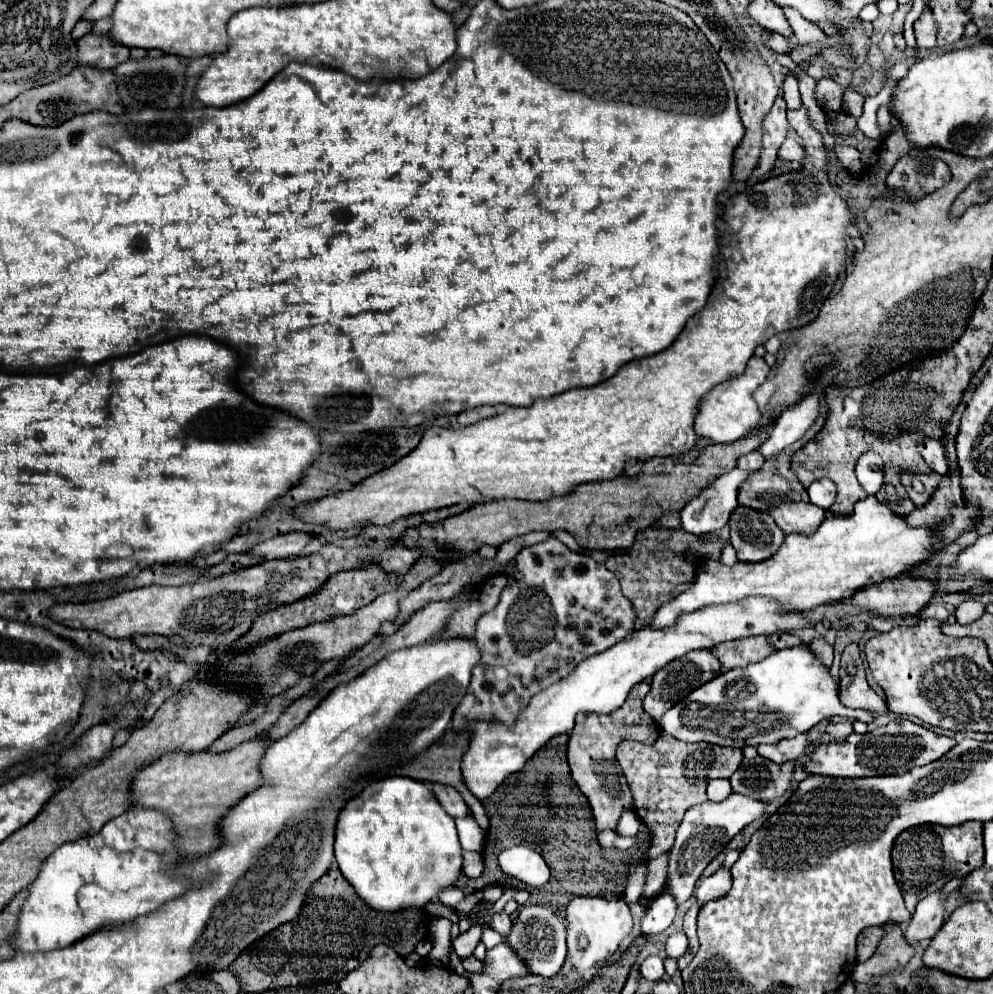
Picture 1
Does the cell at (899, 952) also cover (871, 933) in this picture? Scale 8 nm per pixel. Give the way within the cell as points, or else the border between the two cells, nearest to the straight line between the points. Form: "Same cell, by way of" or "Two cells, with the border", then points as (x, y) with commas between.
Two cells, with the border (857, 963), (867, 962), (876, 953), (880, 940), (883, 939), (883, 935), (885, 934), (887, 928)

